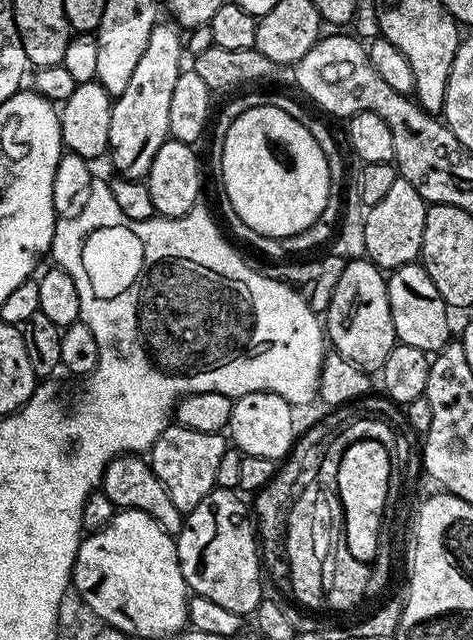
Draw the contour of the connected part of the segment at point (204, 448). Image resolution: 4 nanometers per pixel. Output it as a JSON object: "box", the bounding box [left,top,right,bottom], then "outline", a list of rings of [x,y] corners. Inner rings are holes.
{"box":[148,425,228,513],"outline":[[[168,425],[150,448],[148,462],[156,477],[160,477],[164,489],[168,489],[172,505],[176,505],[176,509],[180,509],[183,513],[189,513],[192,509],[196,509],[196,505],[200,505],[200,501],[204,501],[204,497],[208,497],[210,491],[215,490],[218,481],[216,469],[220,469],[220,457],[224,457],[227,449],[228,439],[225,434],[217,431],[197,431],[181,425]]]}

